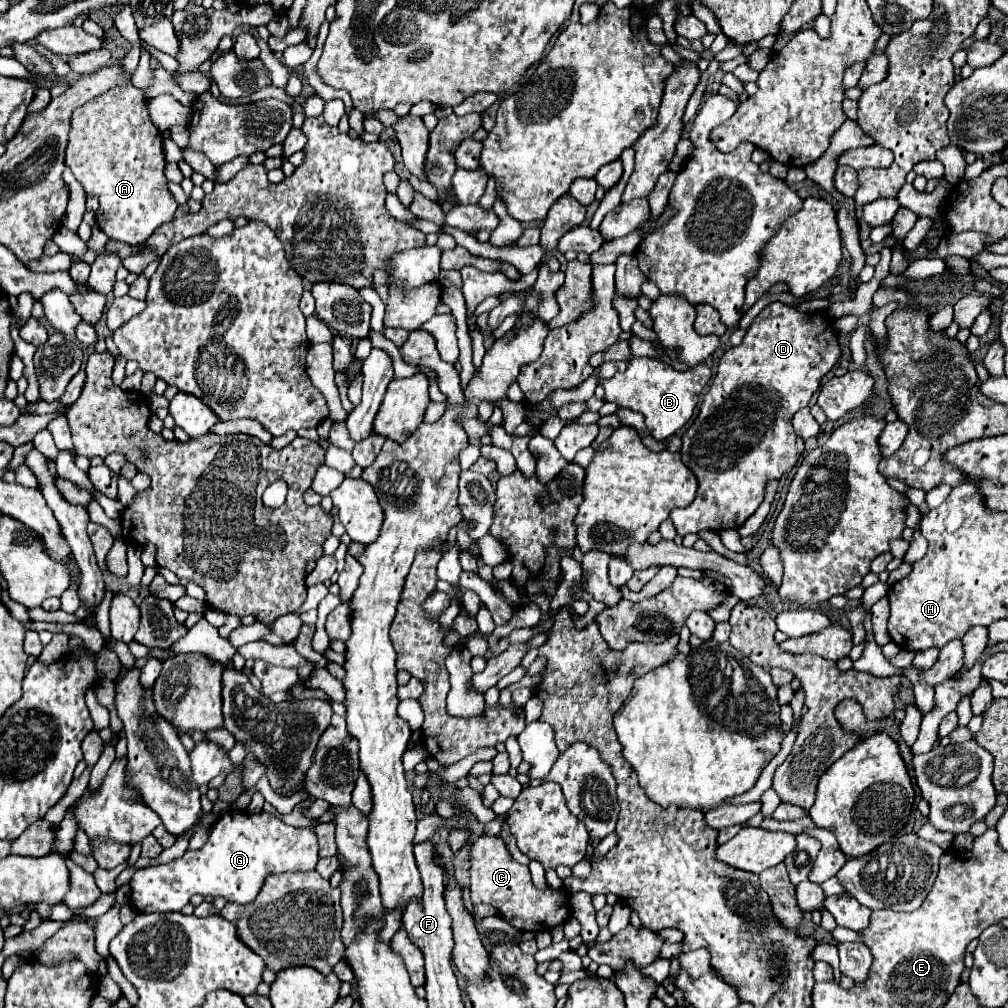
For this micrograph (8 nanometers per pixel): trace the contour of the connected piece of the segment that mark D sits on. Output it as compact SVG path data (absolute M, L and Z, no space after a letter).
M772 302L772 304L768 304L768 306L756 316L756 320L754 320L752 326L748 328L748 332L746 332L742 344L736 346L736 348L730 348L730 350L724 352L724 356L720 358L716 378L714 378L712 386L708 388L708 392L704 394L704 402L702 402L702 406L700 406L700 414L698 414L698 418L692 422L692 426L684 432L684 436L682 436L682 450L680 450L680 452L682 452L682 460L684 460L684 464L696 474L696 478L698 478L698 492L696 492L696 498L694 498L694 502L692 502L690 506L686 506L686 508L676 508L676 510L670 512L670 520L674 522L674 526L676 526L676 530L678 530L680 536L686 536L688 532L700 532L700 530L740 528L740 526L758 510L758 506L760 506L762 500L764 500L764 492L766 492L768 482L780 480L780 476L782 476L786 470L790 470L790 468L798 462L800 454L804 452L804 442L802 442L802 438L798 438L798 436L794 434L792 416L794 416L800 408L804 408L804 406L810 402L812 394L818 390L818 386L820 386L820 382L822 382L822 376L828 374L828 372L838 364L840 356L842 356L842 346L840 346L838 334L836 334L836 330L834 330L834 320L832 320L826 312L800 312L798 308L788 306L788 304L784 304L784 302Z

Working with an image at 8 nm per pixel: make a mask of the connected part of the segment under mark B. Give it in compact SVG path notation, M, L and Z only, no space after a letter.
M632 358L626 372L620 372L606 382L606 400L618 404L620 408L630 408L646 418L646 428L654 440L666 440L676 434L692 418L698 404L698 396L710 380L710 368L706 364L694 366L690 370L676 370L656 358Z

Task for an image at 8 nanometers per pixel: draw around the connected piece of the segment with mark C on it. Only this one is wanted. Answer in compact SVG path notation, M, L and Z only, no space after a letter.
M478 836L476 842L470 844L470 896L472 902L482 902L488 904L492 908L498 910L500 918L506 920L508 924L512 924L516 930L520 932L542 932L542 930L552 930L556 926L562 926L570 914L570 894L562 888L552 888L550 884L546 884L546 888L536 888L532 882L532 874L528 870L526 864L520 864L512 858L512 854L506 850L504 840L498 836Z

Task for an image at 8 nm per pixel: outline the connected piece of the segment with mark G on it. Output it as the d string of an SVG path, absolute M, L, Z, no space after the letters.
M224 812L210 830L208 842L200 850L188 850L182 858L172 860L168 864L158 864L150 868L140 868L130 880L132 886L132 906L142 912L180 912L194 894L202 896L222 896L228 902L236 904L250 904L260 894L264 880L270 874L284 874L284 872L312 872L318 864L318 836L314 828L294 828L284 824L278 816L260 812Z

